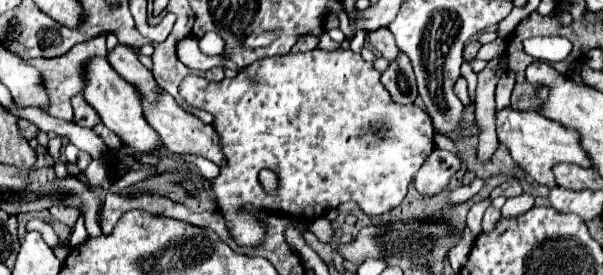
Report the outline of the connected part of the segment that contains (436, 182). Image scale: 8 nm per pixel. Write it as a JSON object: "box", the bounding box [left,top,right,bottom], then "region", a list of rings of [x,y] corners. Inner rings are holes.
{"box":[414,148,460,196],"region":[[[436,148],[426,162],[422,164],[422,168],[416,172],[414,176],[414,188],[424,194],[424,196],[434,196],[438,192],[442,192],[450,178],[460,170],[460,160],[446,150]]]}

